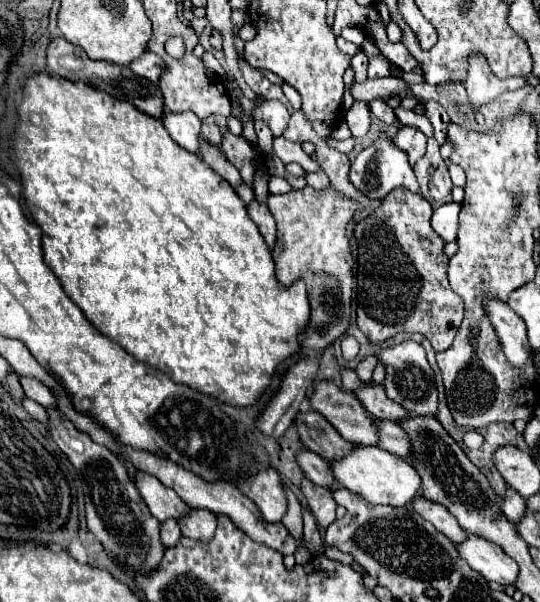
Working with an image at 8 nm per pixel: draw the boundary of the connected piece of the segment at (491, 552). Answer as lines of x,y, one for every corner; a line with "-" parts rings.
468,533
468,537
462,543
456,543
456,551
460,559
466,561
486,581
494,581
500,585
514,585
518,565
510,557
506,557
506,553
502,553
502,549
492,541

